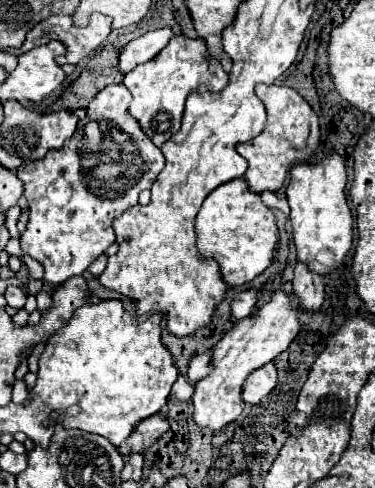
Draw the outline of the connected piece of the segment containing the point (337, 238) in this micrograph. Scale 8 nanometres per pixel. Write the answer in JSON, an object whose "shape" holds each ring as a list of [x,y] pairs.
{"shape":[[[332,153],[322,163],[296,165],[286,187],[298,261],[304,263],[312,273],[318,273],[322,277],[338,269],[352,247],[354,217],[346,199],[346,183],[348,177],[344,159],[338,153]]]}

